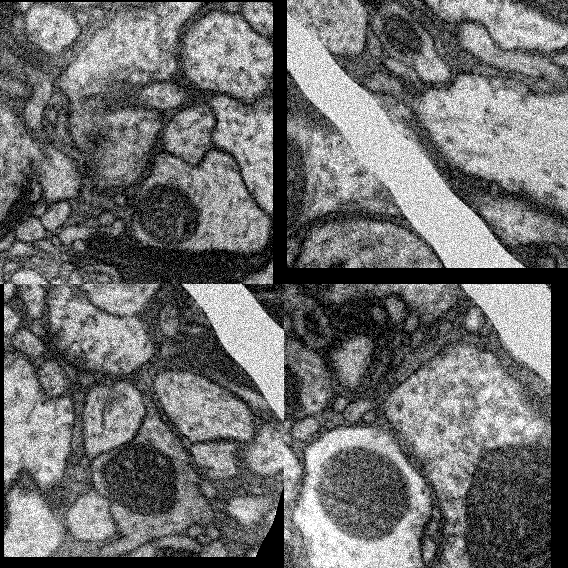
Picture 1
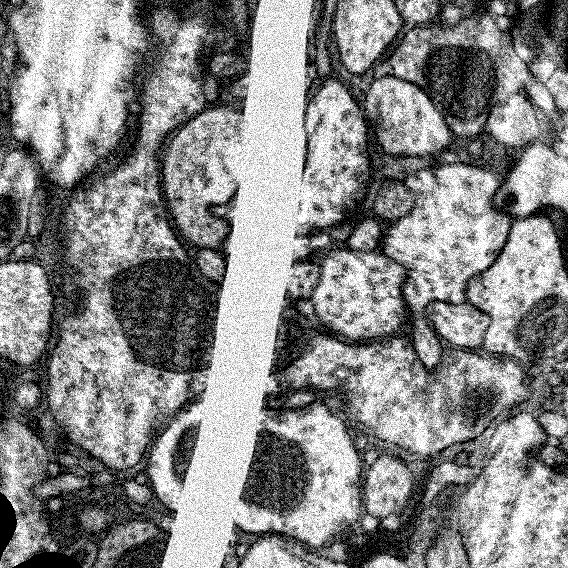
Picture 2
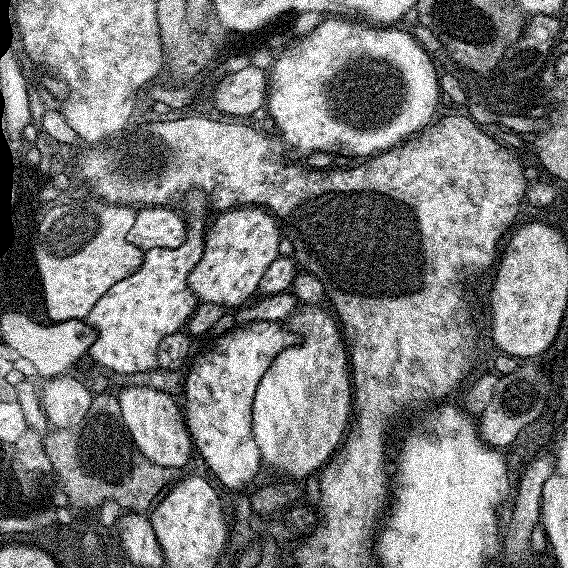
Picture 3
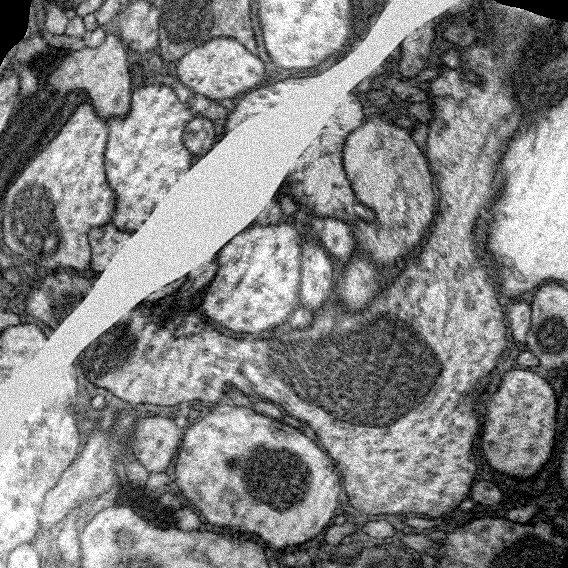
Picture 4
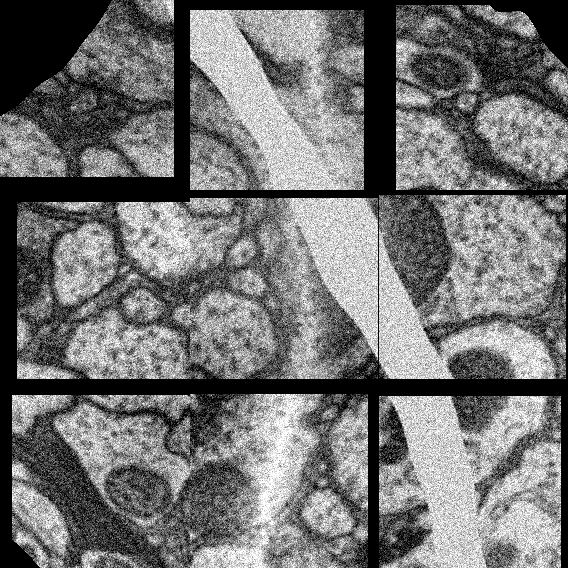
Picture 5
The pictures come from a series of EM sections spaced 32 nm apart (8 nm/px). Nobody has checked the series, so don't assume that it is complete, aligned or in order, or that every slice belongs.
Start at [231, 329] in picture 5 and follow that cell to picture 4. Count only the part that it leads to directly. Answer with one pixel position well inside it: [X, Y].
[252, 288]

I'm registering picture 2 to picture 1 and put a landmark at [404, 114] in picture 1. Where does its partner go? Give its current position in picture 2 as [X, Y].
[81, 203]

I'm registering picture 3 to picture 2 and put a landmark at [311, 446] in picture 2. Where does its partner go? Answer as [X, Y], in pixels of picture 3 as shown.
[318, 118]

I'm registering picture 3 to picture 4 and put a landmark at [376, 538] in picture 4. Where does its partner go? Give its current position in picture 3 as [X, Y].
[484, 106]

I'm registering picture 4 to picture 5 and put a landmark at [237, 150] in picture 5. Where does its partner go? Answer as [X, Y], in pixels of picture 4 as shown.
[430, 233]

